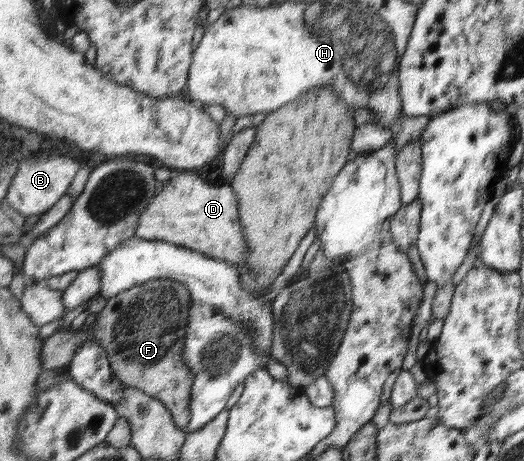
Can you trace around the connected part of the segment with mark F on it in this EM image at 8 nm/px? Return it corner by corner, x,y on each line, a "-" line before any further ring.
155,278
118,294
108,299
106,307
100,312
98,323
91,331
78,331
72,328
59,330
54,335
47,338
45,350
43,350
43,366
45,370
54,370
53,376
60,376
68,371
79,352
79,347
83,346
89,340
97,339
101,346
105,347
112,363
115,373
125,385
143,390
151,396
162,400
171,410
175,418
175,423
186,433
189,430
189,423
193,417
192,398
197,375
191,371
191,366
185,361
185,346
187,346
188,324
190,319
190,310
195,300
192,299
192,291
184,283
173,278

